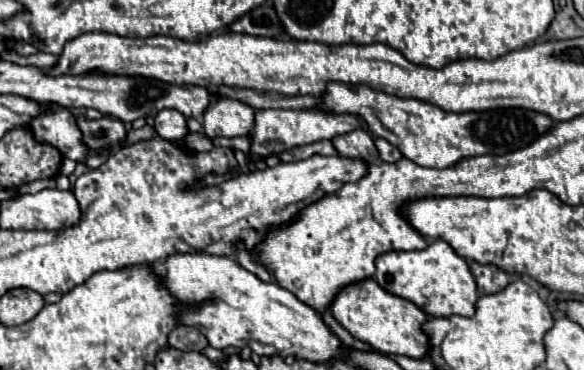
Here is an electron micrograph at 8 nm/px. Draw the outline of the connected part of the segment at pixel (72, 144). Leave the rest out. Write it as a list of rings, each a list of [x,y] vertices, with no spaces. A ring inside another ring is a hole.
[[[56,103],[46,105],[44,113],[32,121],[30,129],[36,141],[56,147],[64,157],[76,163],[82,163],[88,155],[74,115]]]

